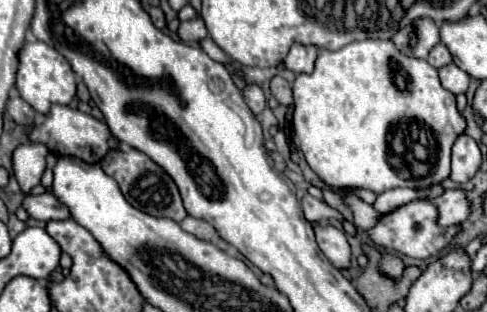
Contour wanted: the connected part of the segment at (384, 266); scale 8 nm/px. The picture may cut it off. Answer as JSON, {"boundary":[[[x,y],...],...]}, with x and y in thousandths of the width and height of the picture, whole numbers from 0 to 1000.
{"boundary":[[[791,814],[791,821],[782,821],[782,833],[778,833],[778,865],[782,865],[791,885],[799,885],[799,891],[819,897],[823,878],[828,878],[828,865],[832,865],[832,846],[828,846],[828,833],[823,833],[819,821],[811,821],[811,814]]]}

